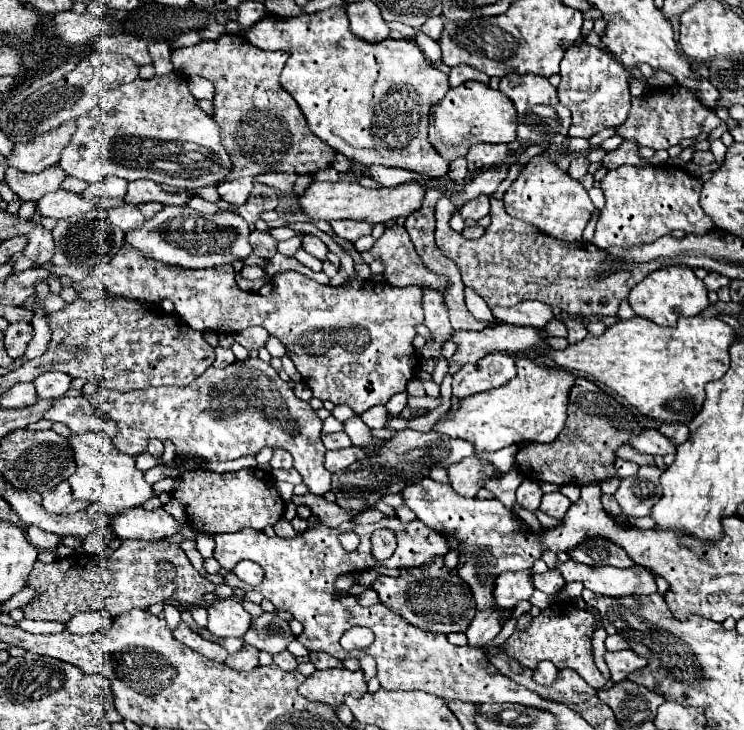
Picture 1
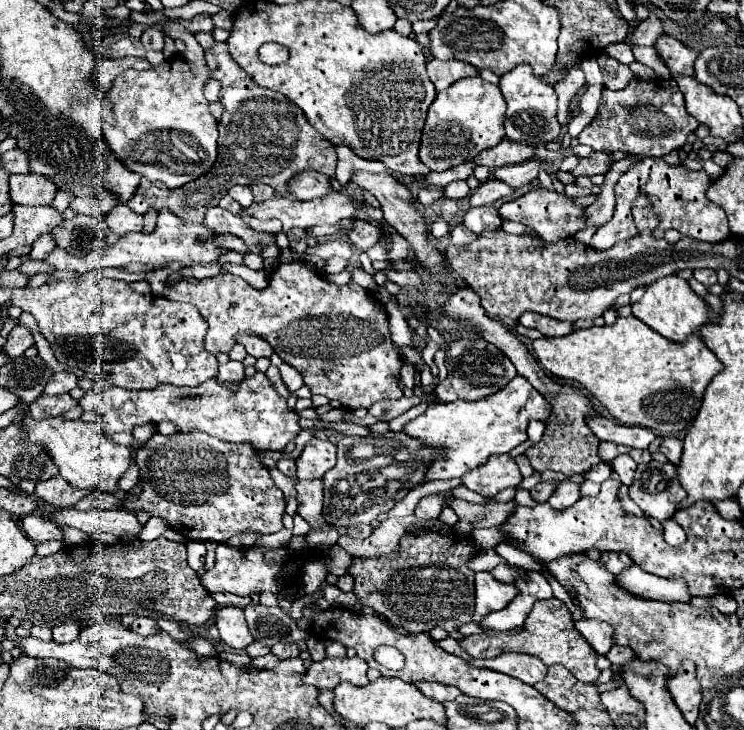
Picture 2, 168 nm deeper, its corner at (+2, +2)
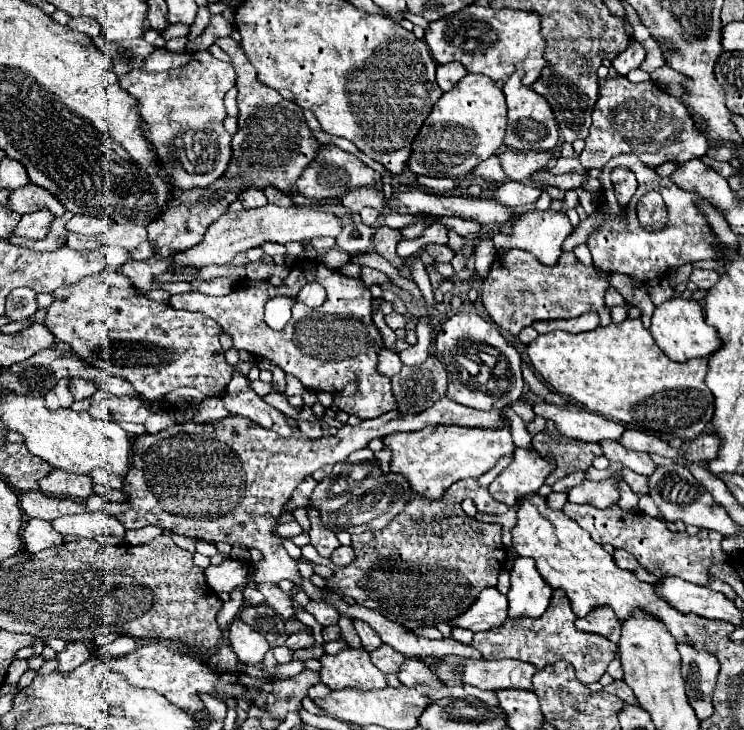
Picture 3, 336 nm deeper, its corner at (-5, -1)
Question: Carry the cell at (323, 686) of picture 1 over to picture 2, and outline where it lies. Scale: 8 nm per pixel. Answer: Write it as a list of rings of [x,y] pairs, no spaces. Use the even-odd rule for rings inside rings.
[[[346,657],[346,659],[322,659],[312,663],[312,667],[306,671],[302,681],[306,685],[314,685],[320,691],[334,689],[338,683],[348,681],[356,687],[368,685],[368,663],[360,657]]]

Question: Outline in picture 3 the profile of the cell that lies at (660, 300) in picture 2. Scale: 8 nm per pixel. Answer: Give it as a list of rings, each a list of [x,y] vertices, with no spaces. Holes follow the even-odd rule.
[[[667,300],[661,306],[657,306],[653,320],[651,320],[651,334],[655,340],[655,346],[673,362],[687,362],[691,358],[707,358],[719,348],[719,334],[715,334],[715,328],[711,328],[705,318],[703,310],[695,300]]]

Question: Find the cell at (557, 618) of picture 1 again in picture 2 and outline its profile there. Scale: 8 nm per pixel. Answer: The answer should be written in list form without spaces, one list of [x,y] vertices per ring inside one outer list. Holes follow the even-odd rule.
[[[556,597],[534,603],[534,609],[530,611],[523,625],[523,631],[519,634],[507,635],[504,631],[497,632],[489,629],[484,629],[484,631],[485,636],[470,635],[464,641],[460,641],[464,651],[468,651],[474,659],[496,657],[505,652],[526,653],[540,657],[544,665],[564,665],[576,679],[584,683],[596,683],[600,677],[600,671],[596,667],[596,651],[576,631],[568,607]]]

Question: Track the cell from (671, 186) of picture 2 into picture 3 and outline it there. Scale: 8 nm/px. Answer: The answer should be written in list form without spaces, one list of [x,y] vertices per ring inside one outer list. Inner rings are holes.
[[[621,154],[621,156],[611,158],[611,162],[607,162],[607,166],[603,166],[599,182],[601,182],[603,194],[601,194],[601,204],[597,206],[597,214],[603,218],[603,222],[599,226],[595,226],[595,230],[589,234],[585,244],[593,256],[593,264],[601,272],[619,272],[619,274],[631,276],[639,282],[649,282],[653,278],[663,278],[667,272],[671,272],[673,268],[679,268],[683,264],[689,264],[695,260],[707,260],[707,258],[713,260],[717,256],[717,252],[709,244],[713,232],[707,222],[707,216],[695,206],[695,200],[701,200],[699,194],[685,192],[685,190],[677,188],[669,178],[661,178],[653,168],[647,168],[645,164],[641,164],[639,158],[635,158],[635,154]],[[619,164],[633,170],[637,176],[637,182],[639,182],[635,198],[629,204],[627,218],[619,218],[619,214],[613,216],[613,208],[617,206],[617,200],[615,200],[613,188],[611,188],[609,174]],[[649,190],[657,190],[663,196],[667,212],[669,212],[669,220],[661,230],[645,230],[637,220],[637,212],[635,212],[637,196],[643,196]]]

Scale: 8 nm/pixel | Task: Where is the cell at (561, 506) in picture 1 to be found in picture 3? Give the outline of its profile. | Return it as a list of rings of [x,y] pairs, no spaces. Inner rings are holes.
[[[615,472],[611,478],[601,482],[585,480],[569,492],[569,502],[575,504],[591,504],[595,508],[607,508],[611,502],[619,502],[617,484],[623,480],[623,472]]]

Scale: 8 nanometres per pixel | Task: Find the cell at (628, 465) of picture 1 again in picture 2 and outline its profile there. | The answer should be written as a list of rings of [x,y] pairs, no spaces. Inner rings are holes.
[[[620,455],[620,457],[616,457],[610,465],[612,465],[612,469],[620,475],[620,481],[622,481],[624,485],[630,485],[630,483],[632,483],[632,475],[634,475],[636,463],[634,463],[628,455]]]

